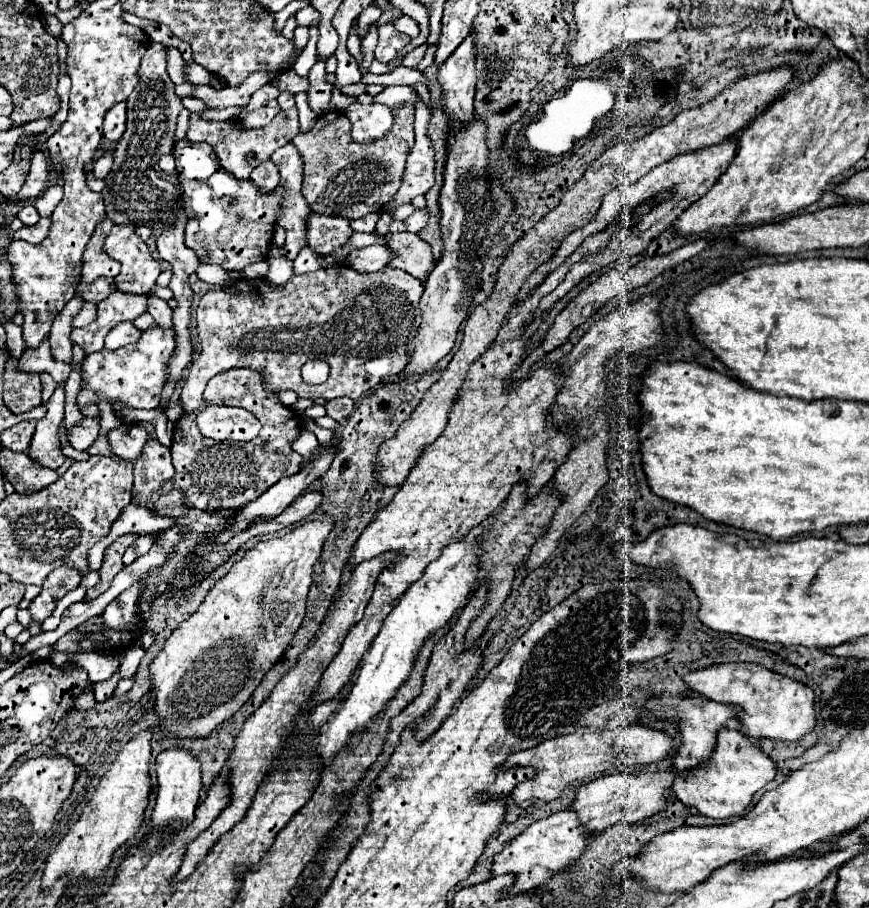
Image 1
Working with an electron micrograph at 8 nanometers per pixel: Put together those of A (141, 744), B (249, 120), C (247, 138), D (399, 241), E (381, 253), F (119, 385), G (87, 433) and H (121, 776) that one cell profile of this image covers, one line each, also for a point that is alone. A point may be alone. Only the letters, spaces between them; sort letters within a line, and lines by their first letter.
A H
B
C
D
E
F
G

